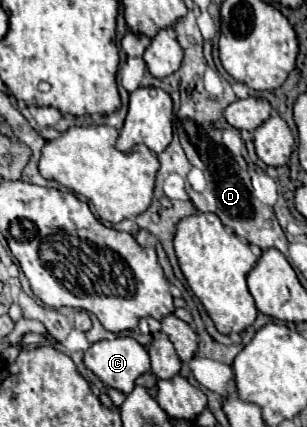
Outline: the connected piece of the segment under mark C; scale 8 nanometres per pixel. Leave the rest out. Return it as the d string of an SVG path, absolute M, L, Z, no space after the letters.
M130 336L100 340L84 354L84 364L108 386L132 392L134 380L150 370L150 358L142 344Z

